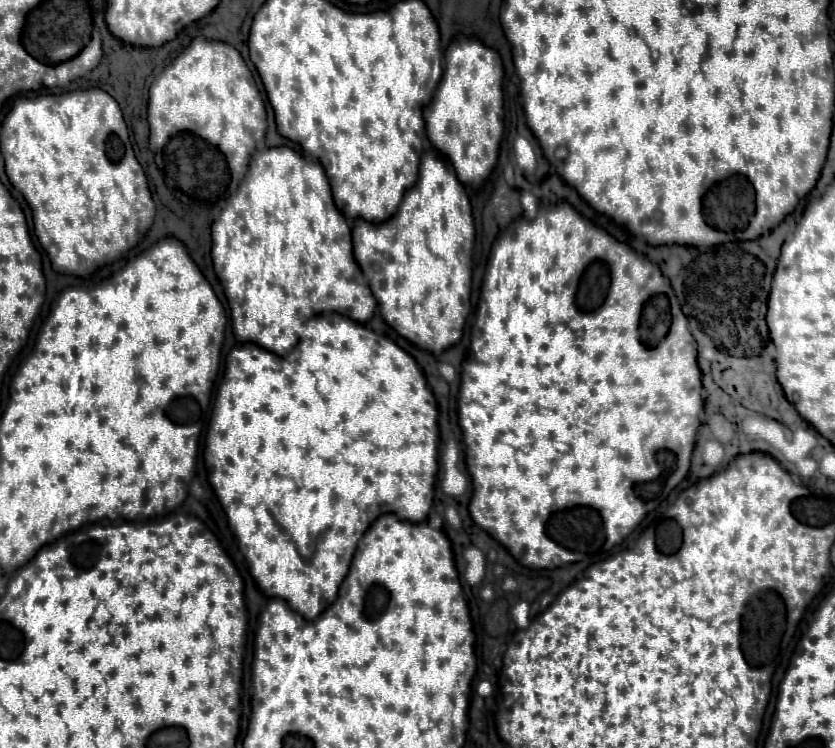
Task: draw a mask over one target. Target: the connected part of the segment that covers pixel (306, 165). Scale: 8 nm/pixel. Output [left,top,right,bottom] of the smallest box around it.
[211,147,377,355]

